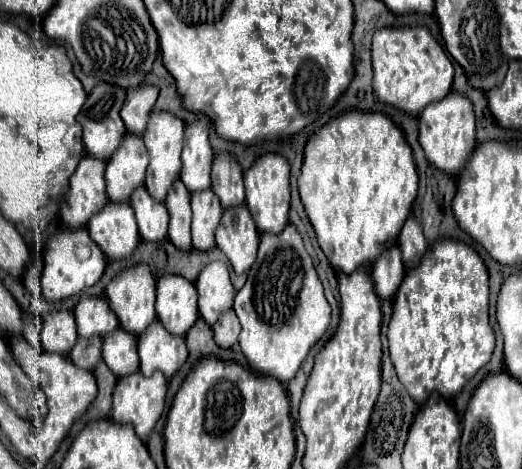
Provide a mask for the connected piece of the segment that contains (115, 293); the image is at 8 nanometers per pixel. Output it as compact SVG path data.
M145 263L125 269L113 277L107 285L105 295L113 313L119 319L119 325L139 335L147 329L149 321L155 321L155 277Z

